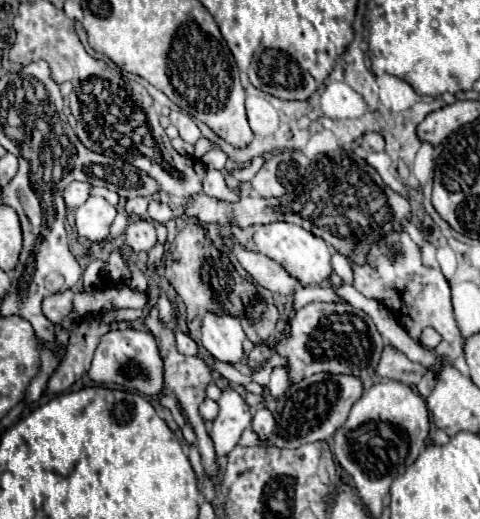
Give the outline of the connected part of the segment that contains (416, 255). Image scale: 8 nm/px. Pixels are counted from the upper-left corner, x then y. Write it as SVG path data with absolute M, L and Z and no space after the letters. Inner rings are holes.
M396 230L388 232L386 236L382 236L382 242L370 246L370 258L366 258L364 264L358 266L356 262L350 262L350 266L354 272L352 286L358 288L358 292L364 294L366 298L382 302L396 316L399 324L406 328L412 340L420 342L420 334L428 326L442 336L442 342L432 350L436 356L442 358L438 368L454 364L454 360L462 356L464 338L452 316L448 282L440 270L422 264L420 246L412 242L408 232L396 232Z

